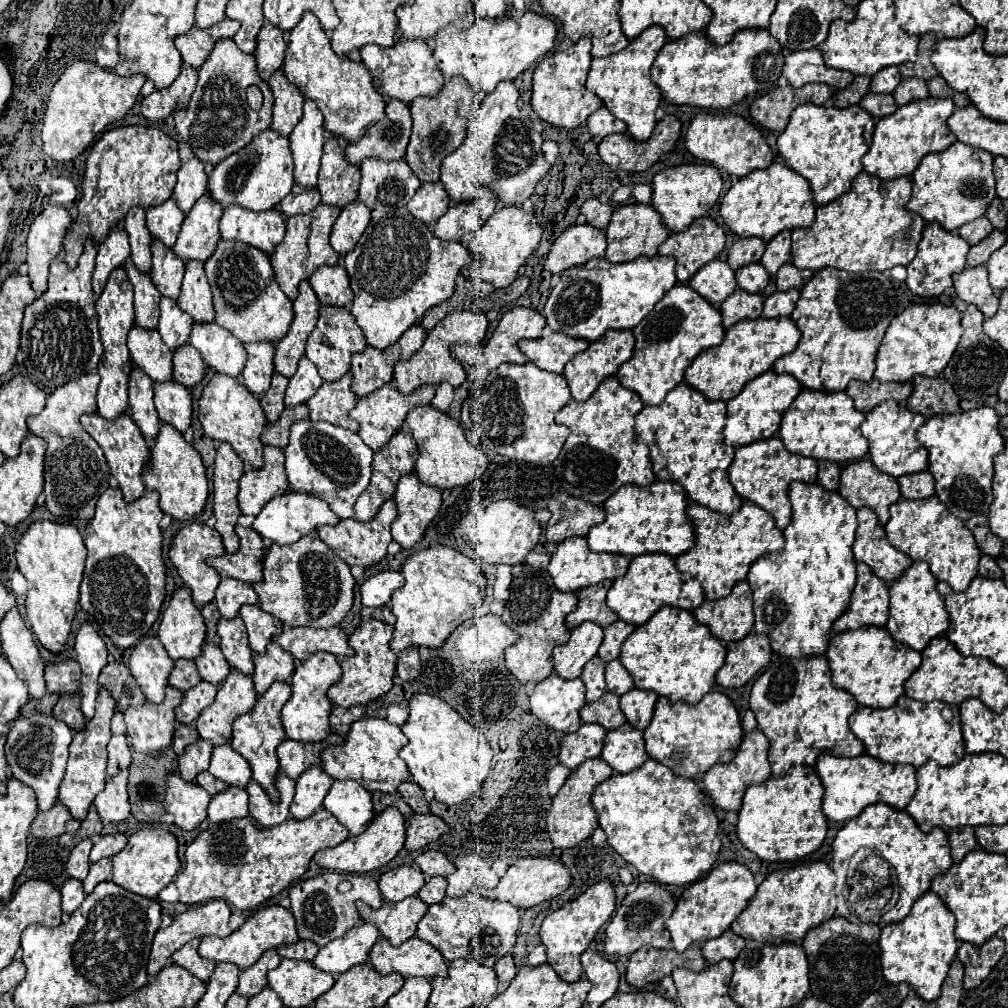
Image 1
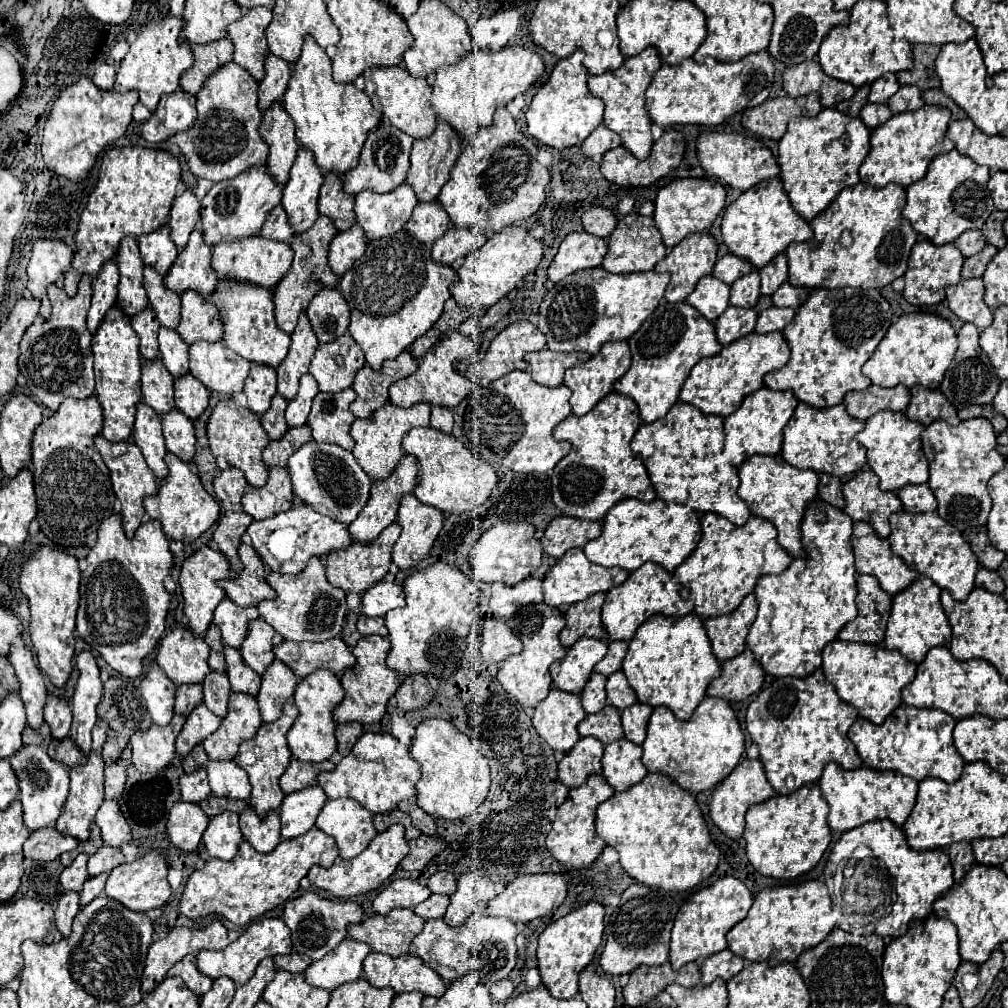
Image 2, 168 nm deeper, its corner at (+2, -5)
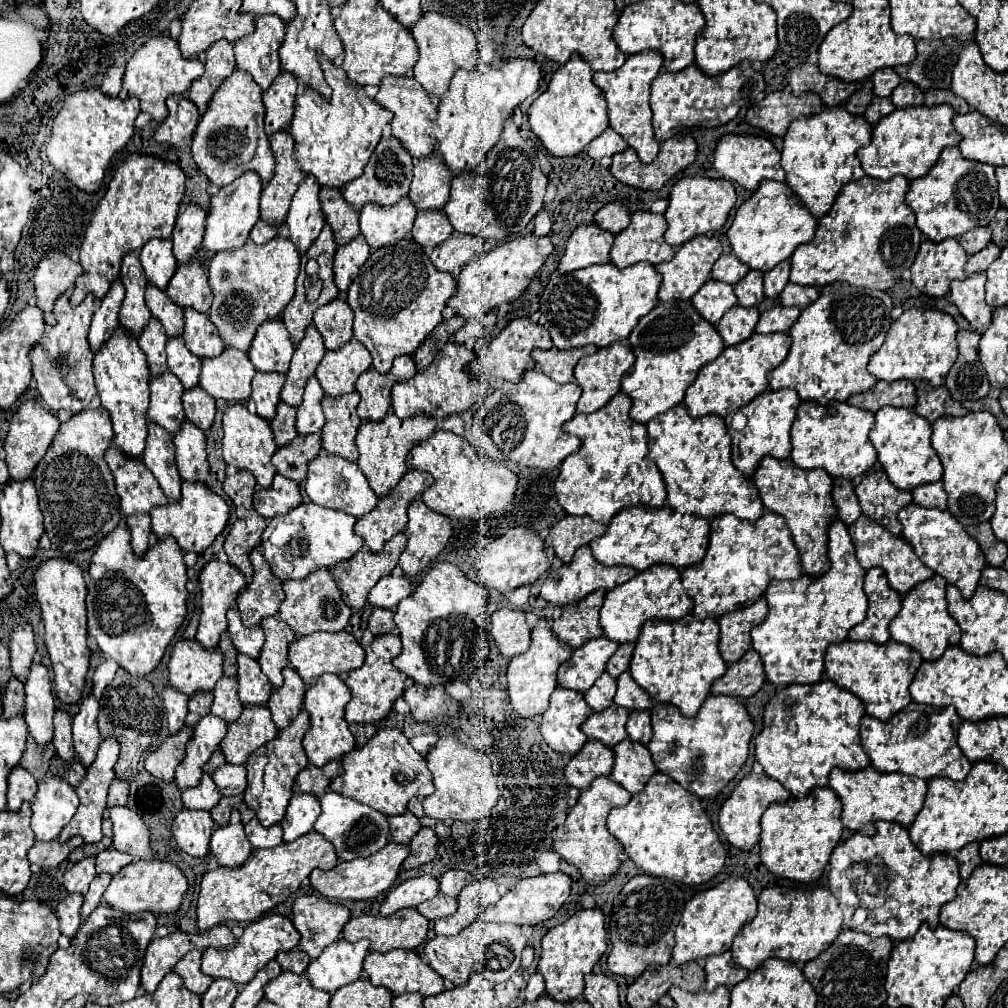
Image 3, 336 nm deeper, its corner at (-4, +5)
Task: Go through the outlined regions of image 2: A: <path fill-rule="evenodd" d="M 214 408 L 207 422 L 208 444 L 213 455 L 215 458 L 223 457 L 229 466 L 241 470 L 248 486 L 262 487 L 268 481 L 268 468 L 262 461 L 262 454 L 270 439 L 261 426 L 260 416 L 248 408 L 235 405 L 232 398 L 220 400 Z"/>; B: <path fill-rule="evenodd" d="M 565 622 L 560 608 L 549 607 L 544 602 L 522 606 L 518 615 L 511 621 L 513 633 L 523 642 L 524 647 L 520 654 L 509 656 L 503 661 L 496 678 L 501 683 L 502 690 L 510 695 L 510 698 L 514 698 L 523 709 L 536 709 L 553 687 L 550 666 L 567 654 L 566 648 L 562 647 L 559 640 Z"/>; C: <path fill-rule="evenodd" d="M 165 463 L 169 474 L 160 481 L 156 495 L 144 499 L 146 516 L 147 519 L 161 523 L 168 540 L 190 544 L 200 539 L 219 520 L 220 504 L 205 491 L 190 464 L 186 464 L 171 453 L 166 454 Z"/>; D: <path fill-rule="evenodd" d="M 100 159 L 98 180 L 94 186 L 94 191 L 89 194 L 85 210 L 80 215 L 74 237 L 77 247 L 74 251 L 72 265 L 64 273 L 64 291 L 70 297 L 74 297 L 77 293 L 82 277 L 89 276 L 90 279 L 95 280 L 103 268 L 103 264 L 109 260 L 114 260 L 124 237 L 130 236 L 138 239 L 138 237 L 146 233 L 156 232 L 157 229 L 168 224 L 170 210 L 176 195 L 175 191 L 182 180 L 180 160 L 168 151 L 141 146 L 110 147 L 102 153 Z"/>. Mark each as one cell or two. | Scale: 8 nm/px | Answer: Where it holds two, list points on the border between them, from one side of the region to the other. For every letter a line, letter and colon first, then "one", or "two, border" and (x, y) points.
A: one
B: one
C: one
D: one

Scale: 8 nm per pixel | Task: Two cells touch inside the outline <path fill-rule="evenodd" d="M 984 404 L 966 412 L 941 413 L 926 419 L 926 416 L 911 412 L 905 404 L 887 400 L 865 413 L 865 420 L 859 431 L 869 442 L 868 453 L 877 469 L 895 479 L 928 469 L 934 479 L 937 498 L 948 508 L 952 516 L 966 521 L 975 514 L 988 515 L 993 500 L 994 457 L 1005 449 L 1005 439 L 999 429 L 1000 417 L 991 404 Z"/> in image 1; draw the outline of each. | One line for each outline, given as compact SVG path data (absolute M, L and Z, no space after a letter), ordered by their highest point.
M887 400L875 405L875 408L865 413L865 420L859 431L869 442L868 453L872 464L895 479L928 469L928 452L916 437L917 429L924 422L926 422L926 416L911 412L905 404L895 400Z
M981 406L966 412L941 413L926 419L916 431L919 443L928 452L928 471L934 479L934 490L937 498L941 500L948 512L960 520L966 521L975 514L988 515L989 507L992 504L992 480L994 475L994 457L1005 449L1005 439L1000 434L1000 417L994 407Z

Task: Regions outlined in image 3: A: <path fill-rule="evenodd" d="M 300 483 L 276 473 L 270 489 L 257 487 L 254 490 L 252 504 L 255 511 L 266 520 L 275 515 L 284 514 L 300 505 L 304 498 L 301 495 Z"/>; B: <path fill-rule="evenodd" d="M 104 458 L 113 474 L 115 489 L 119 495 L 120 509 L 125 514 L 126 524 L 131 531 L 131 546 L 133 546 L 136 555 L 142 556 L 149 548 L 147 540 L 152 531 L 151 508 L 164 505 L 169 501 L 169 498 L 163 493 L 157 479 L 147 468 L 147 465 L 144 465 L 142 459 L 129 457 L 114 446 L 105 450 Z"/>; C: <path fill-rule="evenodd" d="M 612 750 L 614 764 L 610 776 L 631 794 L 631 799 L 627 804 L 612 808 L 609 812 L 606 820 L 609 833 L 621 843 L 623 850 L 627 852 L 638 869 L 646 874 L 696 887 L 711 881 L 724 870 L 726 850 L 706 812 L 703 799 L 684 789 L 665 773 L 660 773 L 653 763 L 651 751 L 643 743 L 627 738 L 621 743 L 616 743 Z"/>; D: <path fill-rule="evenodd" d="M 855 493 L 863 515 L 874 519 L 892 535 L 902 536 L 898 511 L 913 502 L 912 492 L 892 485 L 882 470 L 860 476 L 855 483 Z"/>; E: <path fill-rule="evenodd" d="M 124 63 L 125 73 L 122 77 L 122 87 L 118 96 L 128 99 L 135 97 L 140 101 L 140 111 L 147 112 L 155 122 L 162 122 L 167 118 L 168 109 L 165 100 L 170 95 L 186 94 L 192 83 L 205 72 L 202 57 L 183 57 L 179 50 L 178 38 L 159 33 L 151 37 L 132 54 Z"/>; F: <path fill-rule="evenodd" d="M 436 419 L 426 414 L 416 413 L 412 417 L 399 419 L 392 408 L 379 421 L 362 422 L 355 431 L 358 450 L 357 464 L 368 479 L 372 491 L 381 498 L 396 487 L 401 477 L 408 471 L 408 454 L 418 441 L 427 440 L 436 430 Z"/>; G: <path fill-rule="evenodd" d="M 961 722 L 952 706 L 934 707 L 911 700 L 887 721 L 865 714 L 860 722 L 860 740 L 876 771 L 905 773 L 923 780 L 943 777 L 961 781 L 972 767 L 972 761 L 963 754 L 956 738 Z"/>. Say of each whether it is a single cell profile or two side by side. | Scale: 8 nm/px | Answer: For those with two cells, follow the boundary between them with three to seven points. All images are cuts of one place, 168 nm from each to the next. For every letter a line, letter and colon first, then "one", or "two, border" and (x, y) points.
A: one
B: one
C: two, border (657, 770), (646, 781), (642, 789), (631, 796)
D: one
E: one
F: one
G: one

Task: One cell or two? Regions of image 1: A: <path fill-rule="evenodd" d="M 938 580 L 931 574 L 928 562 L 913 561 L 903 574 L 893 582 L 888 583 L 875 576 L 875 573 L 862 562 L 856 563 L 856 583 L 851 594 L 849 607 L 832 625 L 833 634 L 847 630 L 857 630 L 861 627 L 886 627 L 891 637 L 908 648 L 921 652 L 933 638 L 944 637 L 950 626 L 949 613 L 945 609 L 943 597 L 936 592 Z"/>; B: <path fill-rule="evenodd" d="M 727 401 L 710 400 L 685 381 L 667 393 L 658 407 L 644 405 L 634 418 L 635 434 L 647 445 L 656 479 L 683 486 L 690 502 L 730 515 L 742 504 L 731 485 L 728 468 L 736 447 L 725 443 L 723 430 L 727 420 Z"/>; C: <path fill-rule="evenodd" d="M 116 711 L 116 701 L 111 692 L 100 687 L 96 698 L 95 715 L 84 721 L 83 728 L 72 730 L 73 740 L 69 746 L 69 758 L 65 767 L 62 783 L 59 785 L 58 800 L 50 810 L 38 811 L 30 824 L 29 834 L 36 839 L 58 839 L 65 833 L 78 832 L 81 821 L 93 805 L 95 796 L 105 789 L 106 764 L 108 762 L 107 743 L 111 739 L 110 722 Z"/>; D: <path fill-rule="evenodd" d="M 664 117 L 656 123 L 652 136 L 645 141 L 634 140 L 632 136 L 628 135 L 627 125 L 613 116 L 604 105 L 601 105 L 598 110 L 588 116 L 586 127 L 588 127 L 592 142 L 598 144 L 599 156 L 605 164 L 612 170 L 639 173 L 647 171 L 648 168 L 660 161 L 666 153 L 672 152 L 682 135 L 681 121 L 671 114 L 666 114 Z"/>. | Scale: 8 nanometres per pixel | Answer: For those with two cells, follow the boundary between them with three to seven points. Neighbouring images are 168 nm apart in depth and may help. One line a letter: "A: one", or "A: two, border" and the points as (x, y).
A: two, border (889, 583), (888, 605), (886, 626)
B: one
C: two, border (58, 800), (69, 811), (80, 821)
D: two, border (626, 133), (614, 132), (607, 134), (598, 144)

